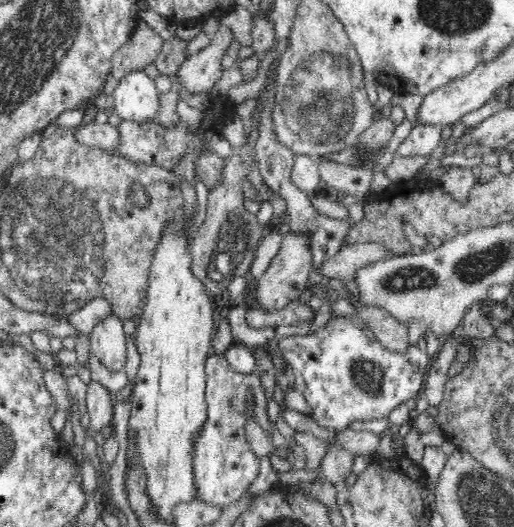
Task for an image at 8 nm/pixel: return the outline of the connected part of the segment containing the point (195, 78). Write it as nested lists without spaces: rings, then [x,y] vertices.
[[[219,19],[219,27],[213,37],[210,38],[210,43],[207,47],[203,48],[196,54],[193,54],[179,66],[179,69],[176,71],[179,81],[183,83],[183,91],[187,93],[205,93],[208,92],[219,79],[221,79],[221,69],[220,60],[223,57],[223,54],[229,47],[230,43],[233,41],[234,37],[232,31],[225,25],[221,23]]]

